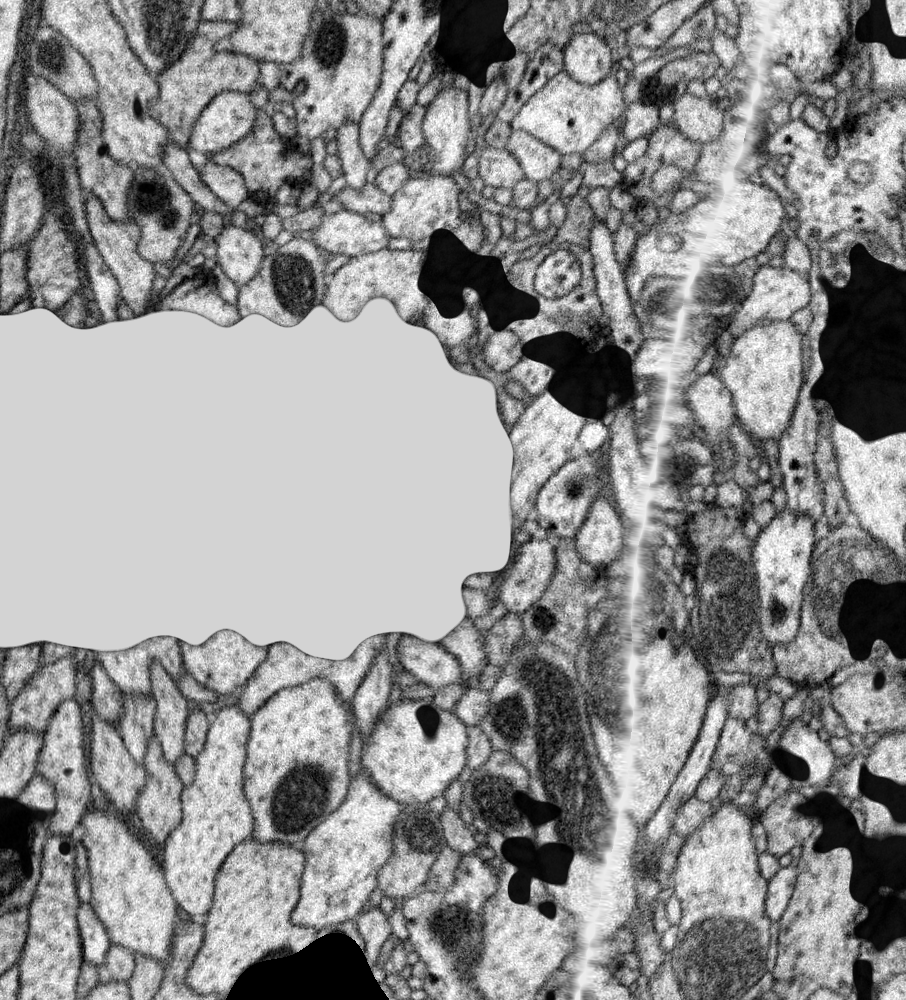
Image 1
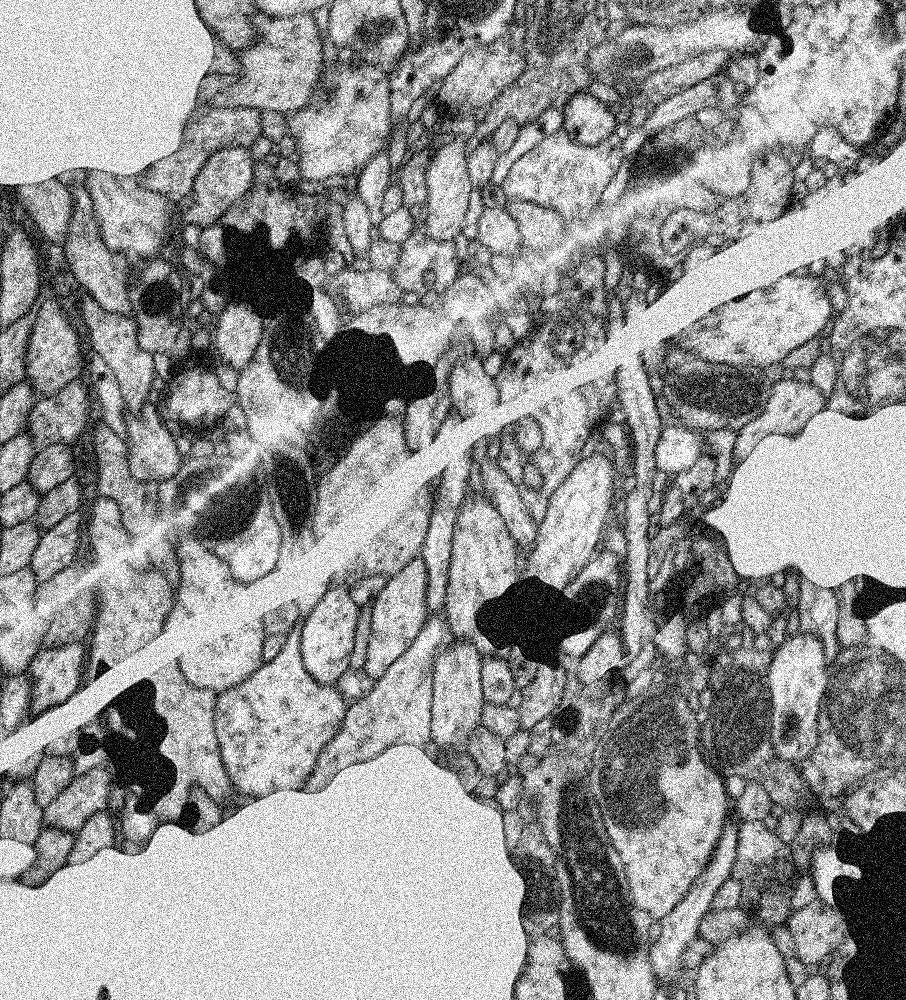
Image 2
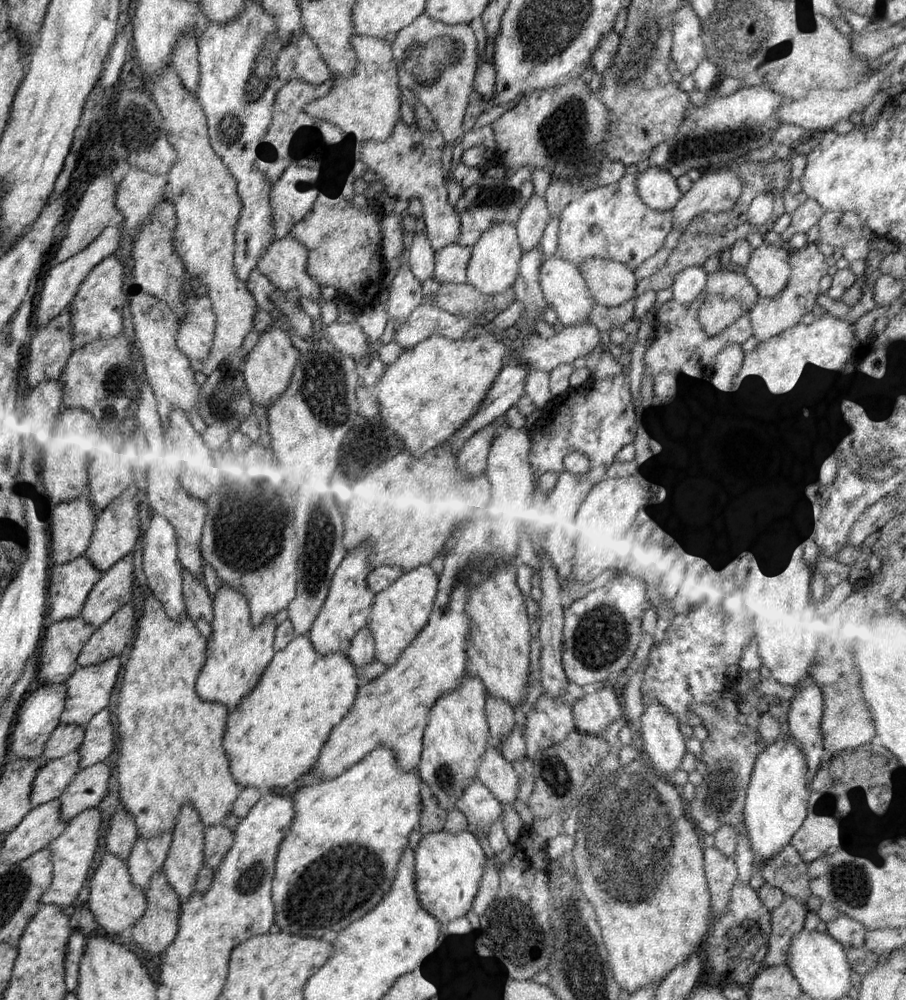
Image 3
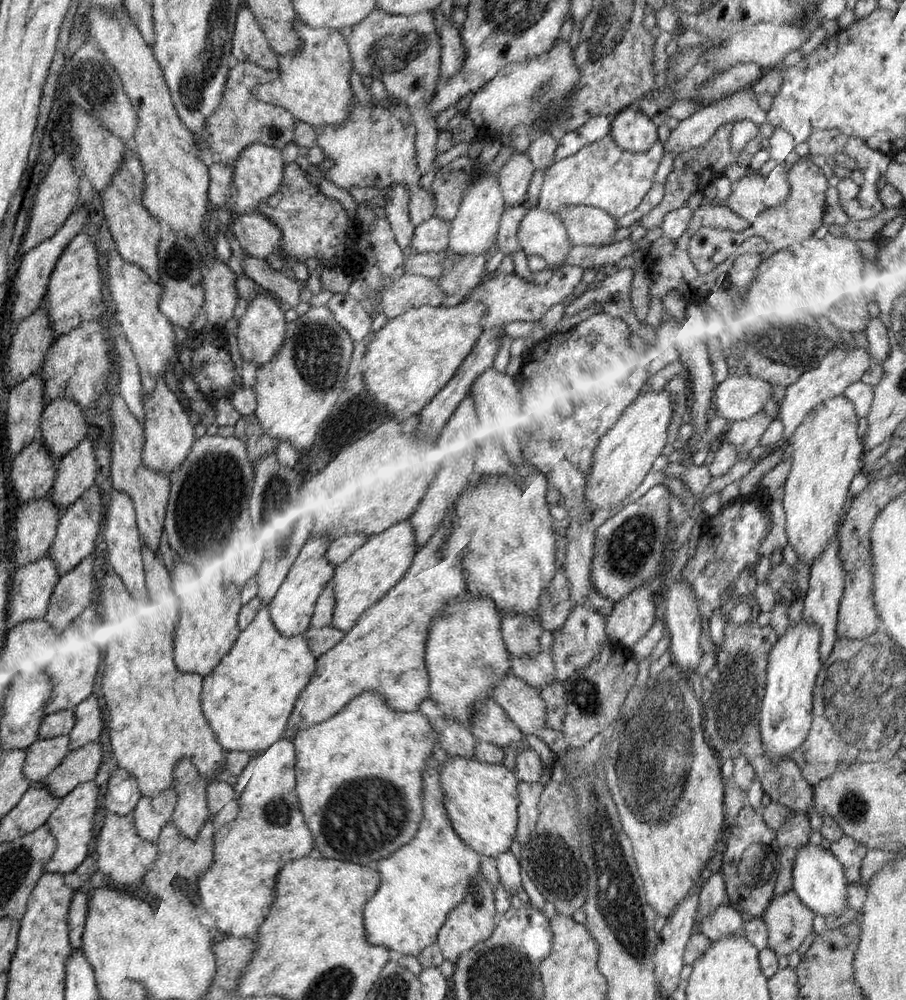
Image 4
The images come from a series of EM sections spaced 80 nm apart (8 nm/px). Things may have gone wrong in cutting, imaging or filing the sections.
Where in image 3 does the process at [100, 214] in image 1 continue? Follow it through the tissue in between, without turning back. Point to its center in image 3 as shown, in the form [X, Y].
[168, 372]

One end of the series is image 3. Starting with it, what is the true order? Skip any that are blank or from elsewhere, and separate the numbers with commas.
3, 4, 2, 1

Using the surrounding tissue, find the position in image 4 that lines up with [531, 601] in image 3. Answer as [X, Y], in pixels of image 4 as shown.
[560, 522]

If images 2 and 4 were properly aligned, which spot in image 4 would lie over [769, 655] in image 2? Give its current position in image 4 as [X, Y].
[770, 631]

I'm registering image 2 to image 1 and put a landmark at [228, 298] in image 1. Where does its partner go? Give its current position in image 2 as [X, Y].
[222, 374]

